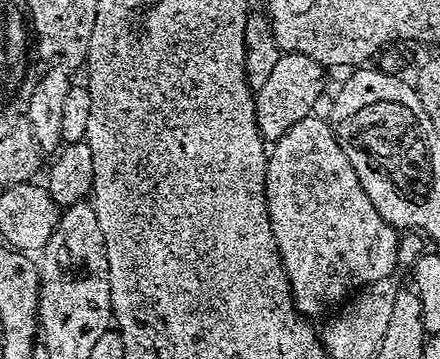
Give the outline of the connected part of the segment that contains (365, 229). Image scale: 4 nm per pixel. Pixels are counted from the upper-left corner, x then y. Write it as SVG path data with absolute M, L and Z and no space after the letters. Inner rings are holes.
M313 116L301 119L301 123L293 123L293 127L289 127L289 131L285 131L285 135L270 146L263 190L267 196L273 239L291 284L291 298L295 309L304 318L322 318L330 305L338 306L344 298L364 285L390 277L396 272L400 234L381 217L377 207L373 207L369 195L365 195L365 187L361 187L357 171L353 171L353 163L349 163L349 155L341 151L341 143L337 143L328 122Z

